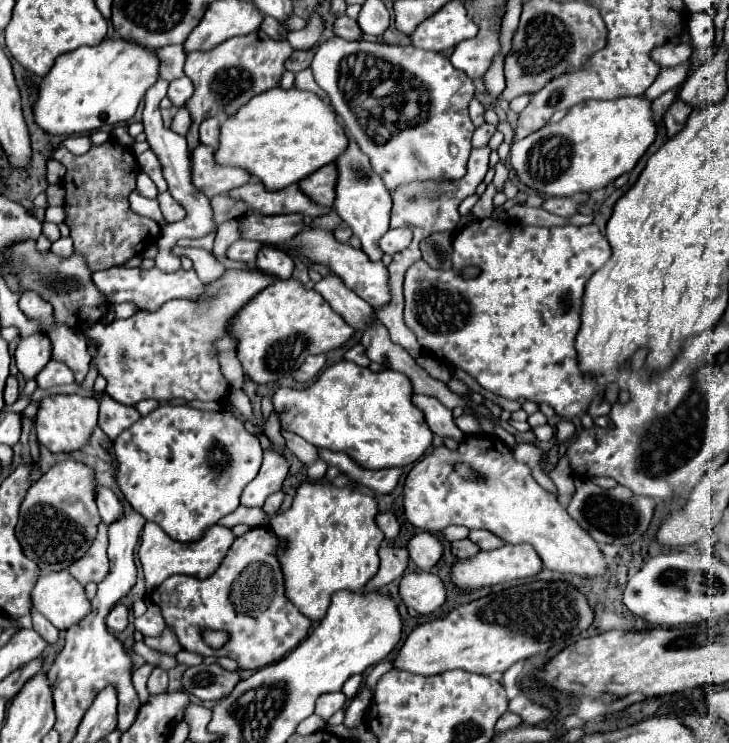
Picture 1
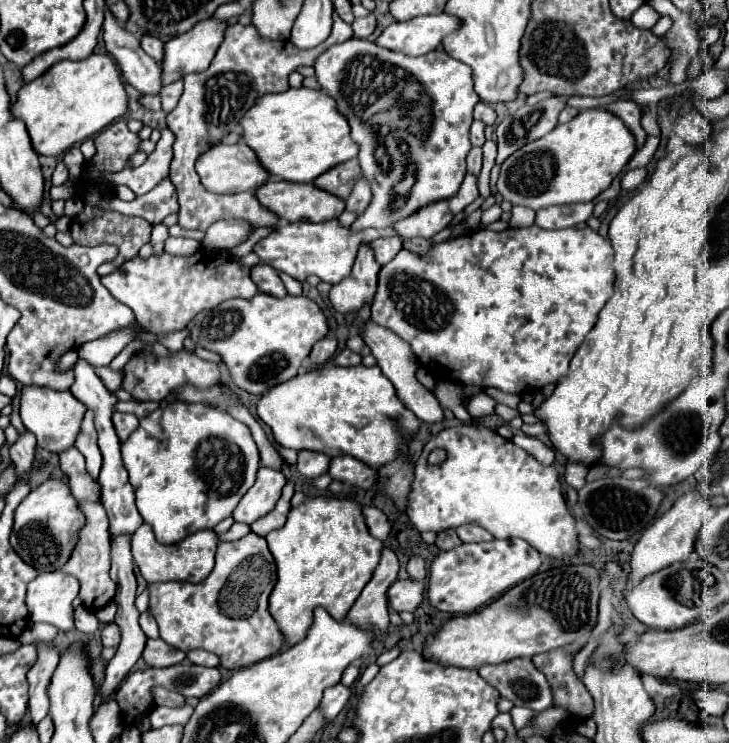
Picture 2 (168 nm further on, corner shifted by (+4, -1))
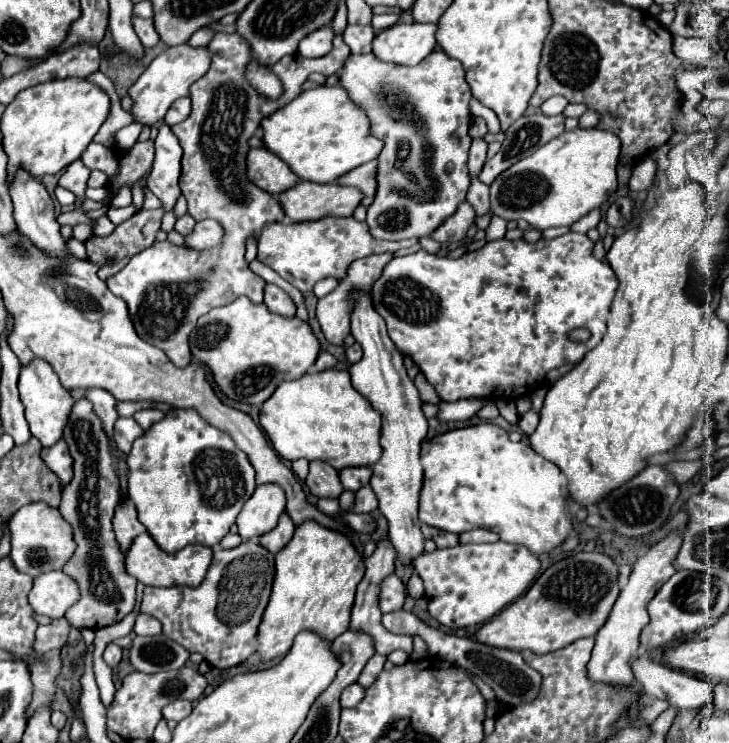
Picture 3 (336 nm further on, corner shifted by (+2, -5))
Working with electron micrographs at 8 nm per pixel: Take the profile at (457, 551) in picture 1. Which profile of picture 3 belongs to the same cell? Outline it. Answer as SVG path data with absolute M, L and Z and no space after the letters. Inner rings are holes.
M423 524L423 534L425 538L431 538L437 548L449 548L449 546L457 546L459 544L459 536L453 534L453 532L445 532L445 530L439 530L439 528L431 528L427 524Z

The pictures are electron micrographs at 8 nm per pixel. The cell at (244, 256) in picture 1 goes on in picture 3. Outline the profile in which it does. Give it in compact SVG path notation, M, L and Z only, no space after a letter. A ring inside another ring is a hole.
M319 218L319 220L307 220L307 222L271 222L263 228L263 232L257 236L257 260L265 266L273 268L281 278L291 282L297 290L311 292L313 286L321 278L343 278L347 274L347 268L357 258L365 258L379 252L397 252L399 248L409 248L417 244L415 238L411 240L399 240L399 242L387 242L377 240L367 230L365 222L357 222L351 218Z

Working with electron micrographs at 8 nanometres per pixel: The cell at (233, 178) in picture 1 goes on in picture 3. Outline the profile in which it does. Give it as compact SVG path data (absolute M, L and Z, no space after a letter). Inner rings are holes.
M251 148L247 154L247 176L259 188L269 194L281 194L293 188L301 178L297 178L291 168L267 148Z

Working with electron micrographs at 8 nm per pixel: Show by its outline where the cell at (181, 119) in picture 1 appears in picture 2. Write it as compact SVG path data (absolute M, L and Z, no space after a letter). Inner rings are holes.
M169 128L161 130L161 138L155 146L155 150L147 156L147 160L139 168L125 168L117 174L103 174L103 178L111 184L127 184L137 196L153 190L161 180L169 178L169 164L173 158L173 140Z

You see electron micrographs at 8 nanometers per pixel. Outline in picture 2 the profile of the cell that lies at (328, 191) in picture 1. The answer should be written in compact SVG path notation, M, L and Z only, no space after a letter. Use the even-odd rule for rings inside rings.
M349 160L349 162L343 162L341 166L333 166L333 170L327 170L313 184L317 188L321 188L325 192L331 192L333 196L339 196L341 200L345 200L349 196L349 192L351 192L351 186L353 186L355 178L359 174L361 174L359 162Z

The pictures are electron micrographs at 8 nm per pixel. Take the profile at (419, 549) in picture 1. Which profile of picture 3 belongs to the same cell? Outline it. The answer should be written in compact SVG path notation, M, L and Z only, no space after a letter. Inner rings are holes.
M413 572L413 576L409 578L409 582L407 582L407 594L411 596L411 598L421 598L423 596L423 592L425 592L425 588L423 588L423 580L419 578L419 574L415 574Z

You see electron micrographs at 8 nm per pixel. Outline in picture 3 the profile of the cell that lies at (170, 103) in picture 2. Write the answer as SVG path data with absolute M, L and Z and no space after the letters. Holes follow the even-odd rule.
M181 98L181 100L177 100L177 102L171 106L171 110L169 110L167 116L165 116L165 122L167 122L169 126L175 126L175 124L183 122L189 114L191 114L191 100L189 100L189 98Z

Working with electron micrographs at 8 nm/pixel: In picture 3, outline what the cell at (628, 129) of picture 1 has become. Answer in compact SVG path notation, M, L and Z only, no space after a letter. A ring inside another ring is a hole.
M601 128L591 130L571 130L553 138L549 144L541 146L533 156L507 168L491 184L491 212L503 220L525 220L531 228L545 230L553 226L571 226L591 210L603 206L609 196L617 190L617 162L621 152L621 140Z

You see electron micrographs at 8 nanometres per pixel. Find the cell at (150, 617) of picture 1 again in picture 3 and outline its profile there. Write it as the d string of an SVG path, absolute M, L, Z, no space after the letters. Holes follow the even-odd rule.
M137 614L133 632L137 636L157 636L157 634L161 634L161 622L149 614Z

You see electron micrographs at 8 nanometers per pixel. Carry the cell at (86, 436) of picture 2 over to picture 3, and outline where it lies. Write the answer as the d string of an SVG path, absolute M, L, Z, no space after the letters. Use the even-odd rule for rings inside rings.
M87 398L75 402L63 430L63 440L73 456L73 478L63 486L59 512L73 526L73 540L77 544L77 550L63 566L63 572L71 576L81 590L79 602L67 610L65 618L77 630L97 630L121 622L135 606L137 580L125 572L123 552L119 550L111 526L113 510L119 502L119 478L115 474L117 456L113 454L111 440Z

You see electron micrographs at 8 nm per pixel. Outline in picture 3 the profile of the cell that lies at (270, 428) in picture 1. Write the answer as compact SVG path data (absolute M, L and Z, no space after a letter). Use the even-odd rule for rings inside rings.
M283 514L283 516L279 518L279 524L277 524L271 532L263 534L263 536L259 538L259 542L261 542L261 546L265 546L271 554L277 554L277 552L283 550L283 546L287 546L287 542L293 538L293 532L295 532L295 526L291 524L291 518L289 518L287 514Z

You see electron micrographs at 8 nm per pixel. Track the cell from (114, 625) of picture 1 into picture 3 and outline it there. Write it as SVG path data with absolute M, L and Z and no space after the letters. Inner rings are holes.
M109 644L109 646L105 648L105 652L103 652L103 660L105 660L111 668L115 668L115 666L121 662L121 648L119 648L117 644Z

